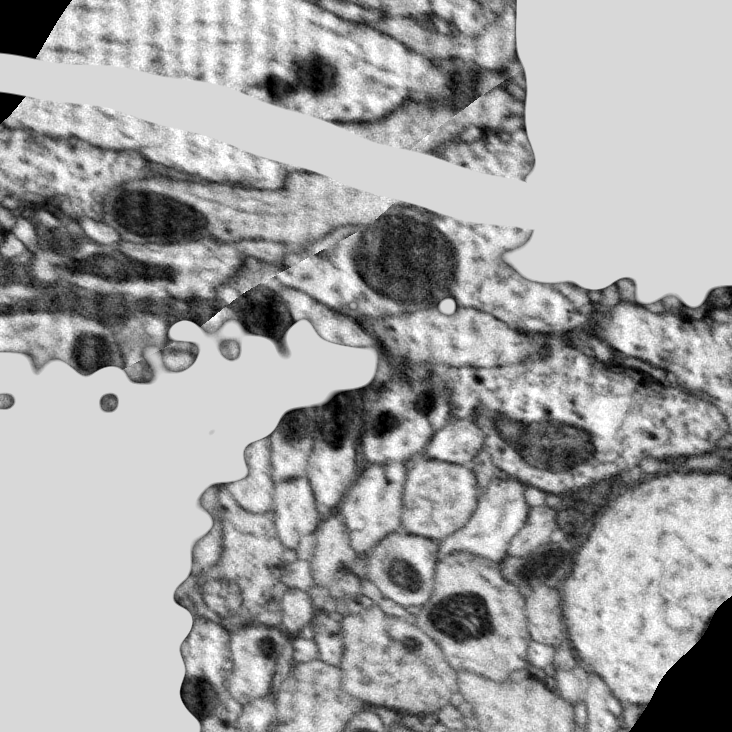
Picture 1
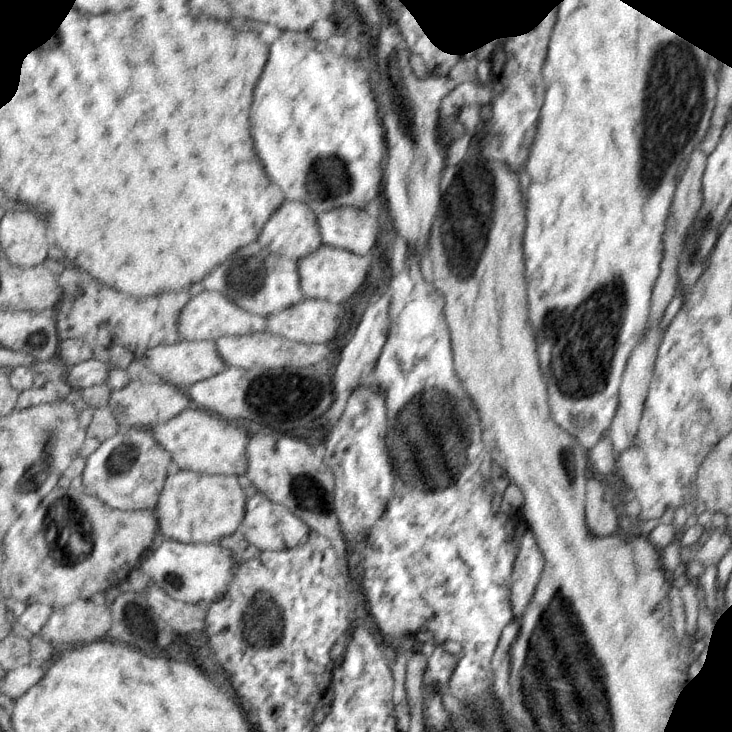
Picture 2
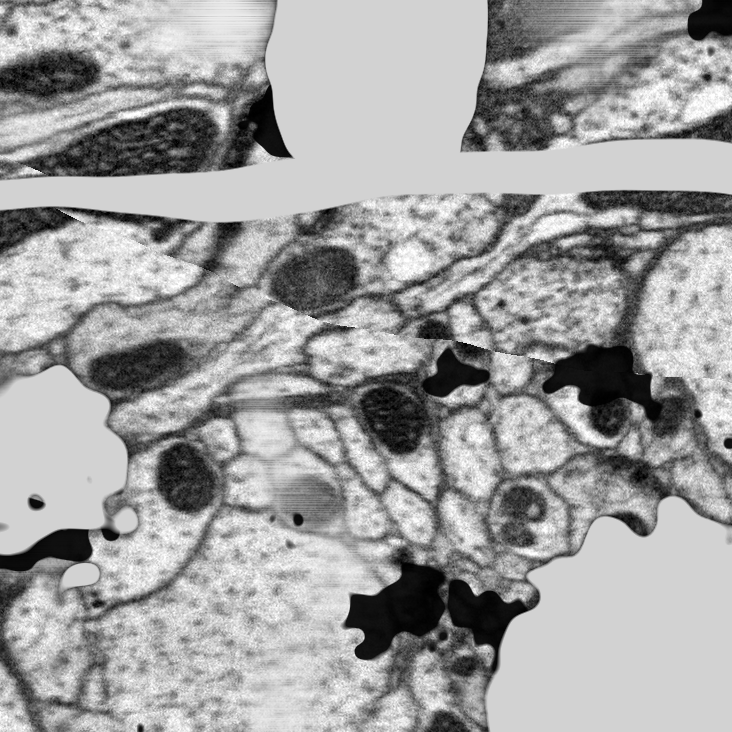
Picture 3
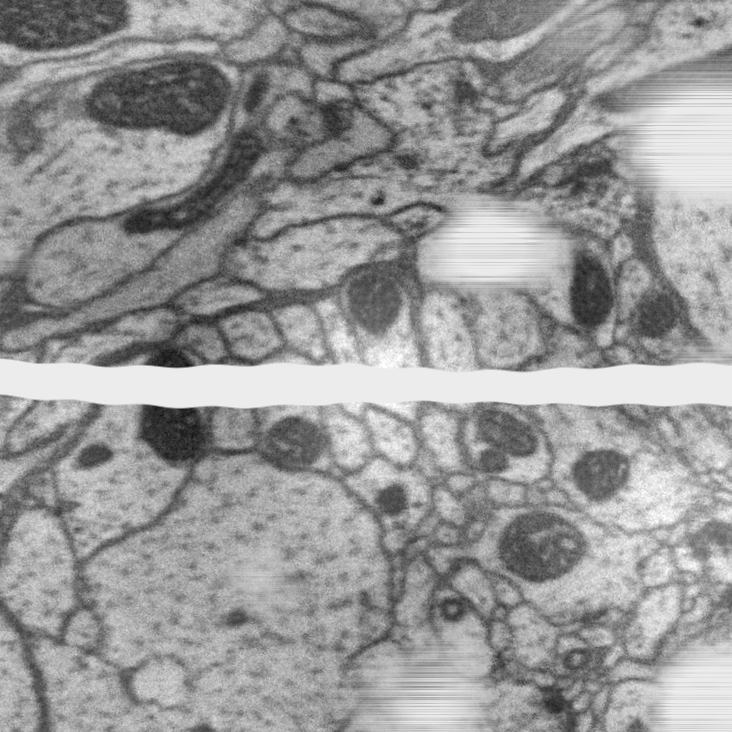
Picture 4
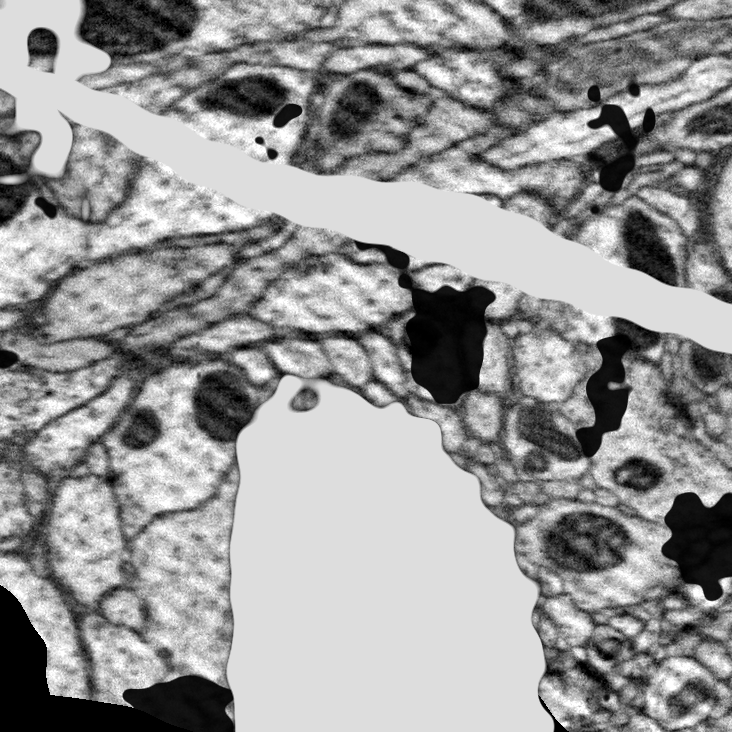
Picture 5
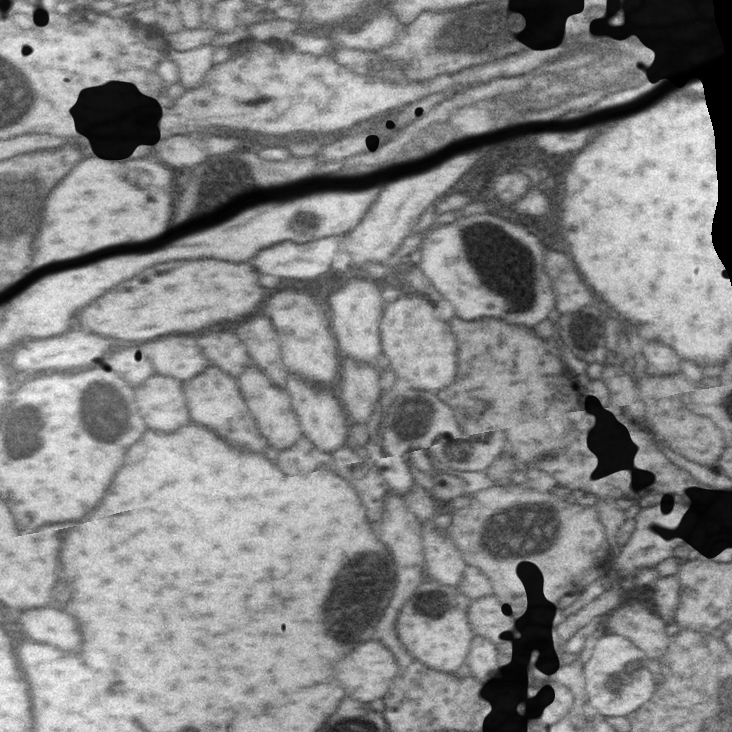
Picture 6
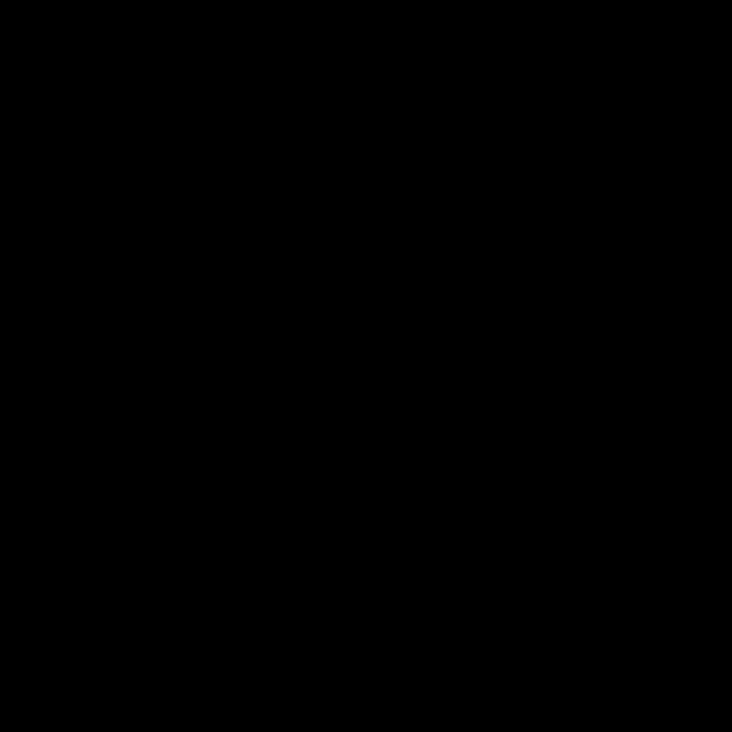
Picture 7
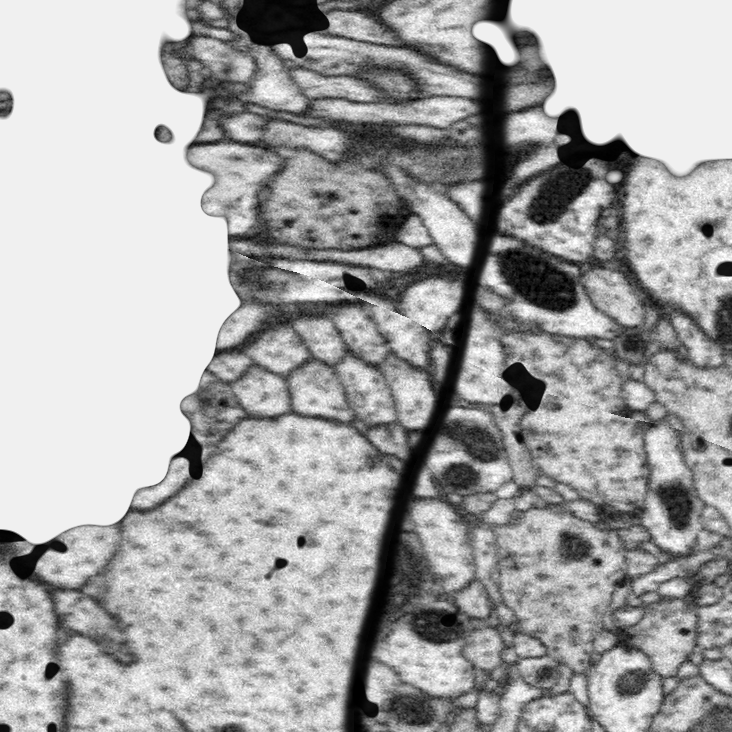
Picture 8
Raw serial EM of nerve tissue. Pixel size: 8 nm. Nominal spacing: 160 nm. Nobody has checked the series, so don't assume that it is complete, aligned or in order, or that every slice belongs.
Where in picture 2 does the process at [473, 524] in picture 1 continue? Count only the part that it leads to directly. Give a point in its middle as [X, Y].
[189, 573]

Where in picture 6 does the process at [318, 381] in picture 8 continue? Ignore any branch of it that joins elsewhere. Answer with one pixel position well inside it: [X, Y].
[215, 401]

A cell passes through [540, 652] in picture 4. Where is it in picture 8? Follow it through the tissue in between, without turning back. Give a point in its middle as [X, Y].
[484, 650]

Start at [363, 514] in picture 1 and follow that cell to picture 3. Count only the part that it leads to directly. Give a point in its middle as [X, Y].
[471, 466]

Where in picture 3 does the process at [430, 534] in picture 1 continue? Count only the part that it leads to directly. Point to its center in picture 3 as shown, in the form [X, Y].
[531, 441]

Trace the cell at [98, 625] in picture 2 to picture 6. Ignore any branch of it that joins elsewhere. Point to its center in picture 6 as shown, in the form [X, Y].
[695, 438]

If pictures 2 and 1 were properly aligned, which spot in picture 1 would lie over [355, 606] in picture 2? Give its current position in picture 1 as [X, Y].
[560, 345]

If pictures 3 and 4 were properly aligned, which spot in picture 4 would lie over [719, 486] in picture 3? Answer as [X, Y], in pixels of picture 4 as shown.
[704, 430]

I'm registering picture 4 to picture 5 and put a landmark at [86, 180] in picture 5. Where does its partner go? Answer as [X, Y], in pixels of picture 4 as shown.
[32, 137]

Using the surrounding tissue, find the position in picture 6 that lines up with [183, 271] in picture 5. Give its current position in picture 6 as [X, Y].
[54, 289]

